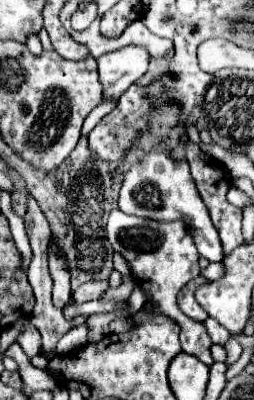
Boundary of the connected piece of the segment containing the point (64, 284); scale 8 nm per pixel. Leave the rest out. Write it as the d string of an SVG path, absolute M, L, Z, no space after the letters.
M53 252L49 254L49 270L53 276L53 304L63 308L69 302L71 288L69 288L69 272L63 266L63 260Z

